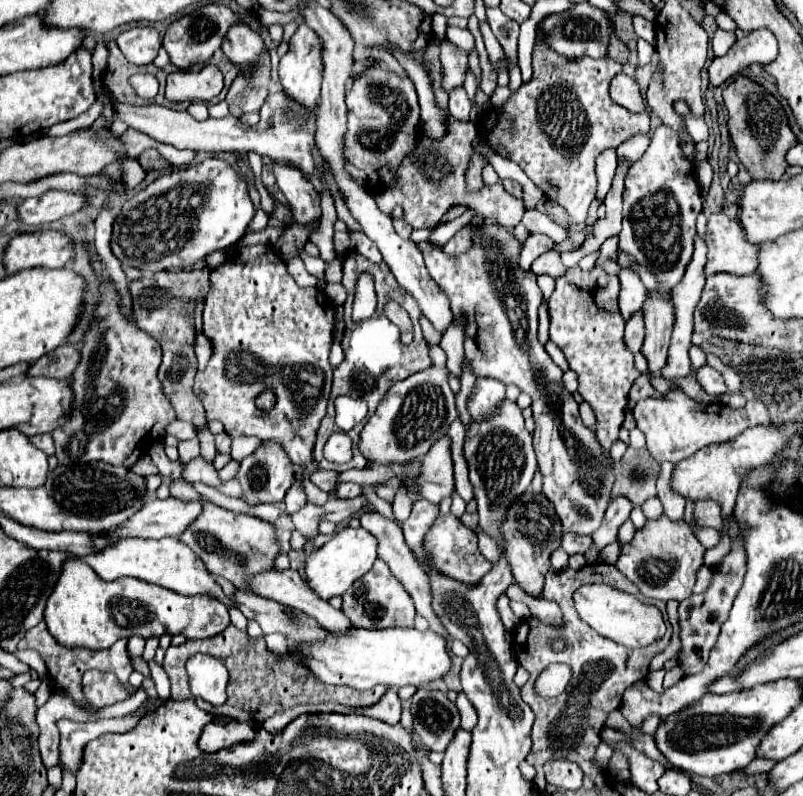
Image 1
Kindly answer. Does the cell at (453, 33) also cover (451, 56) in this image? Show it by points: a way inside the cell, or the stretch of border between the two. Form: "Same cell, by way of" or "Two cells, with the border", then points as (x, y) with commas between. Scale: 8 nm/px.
Two cells, with the border (446, 38), (449, 41), (452, 41), (458, 48), (460, 48), (460, 50), (465, 51), (465, 53), (468, 55)

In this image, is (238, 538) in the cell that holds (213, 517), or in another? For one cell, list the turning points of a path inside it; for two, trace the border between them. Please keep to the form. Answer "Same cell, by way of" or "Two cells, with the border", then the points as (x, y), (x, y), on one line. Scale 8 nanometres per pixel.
Same cell, by way of (226, 535)

